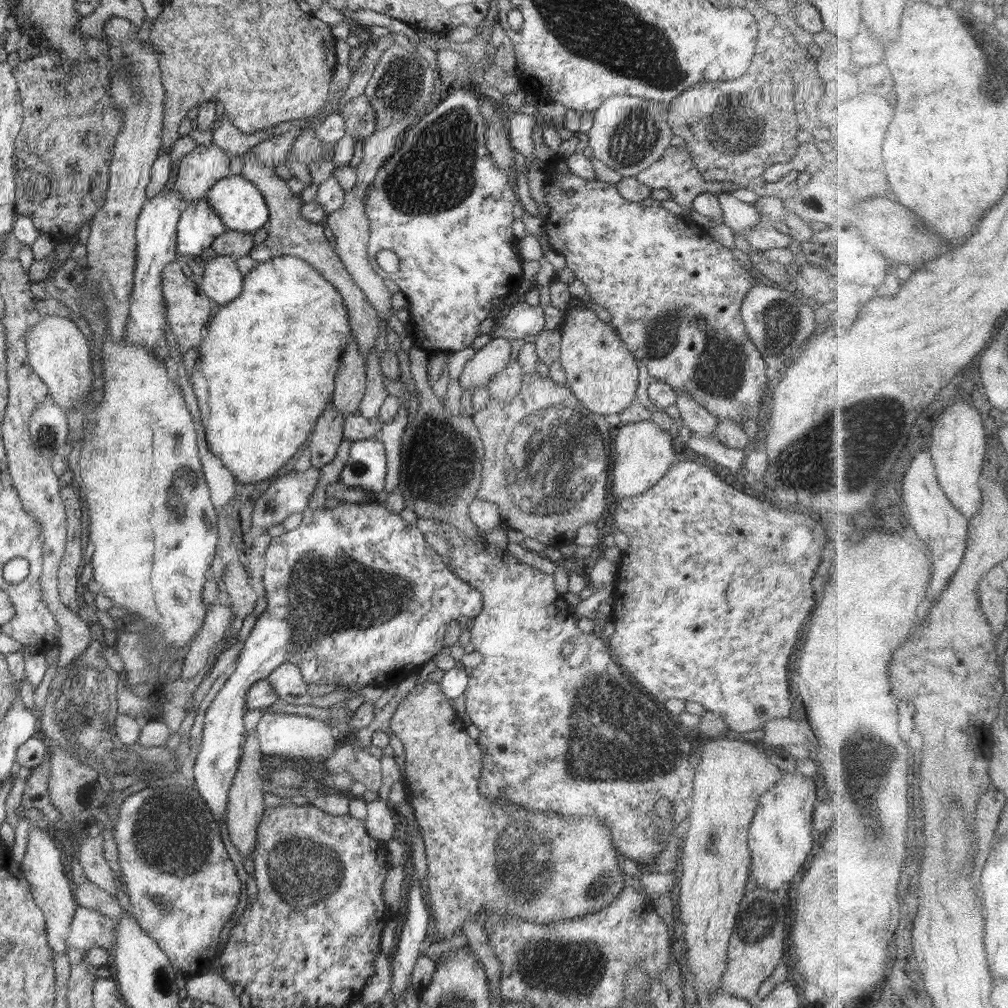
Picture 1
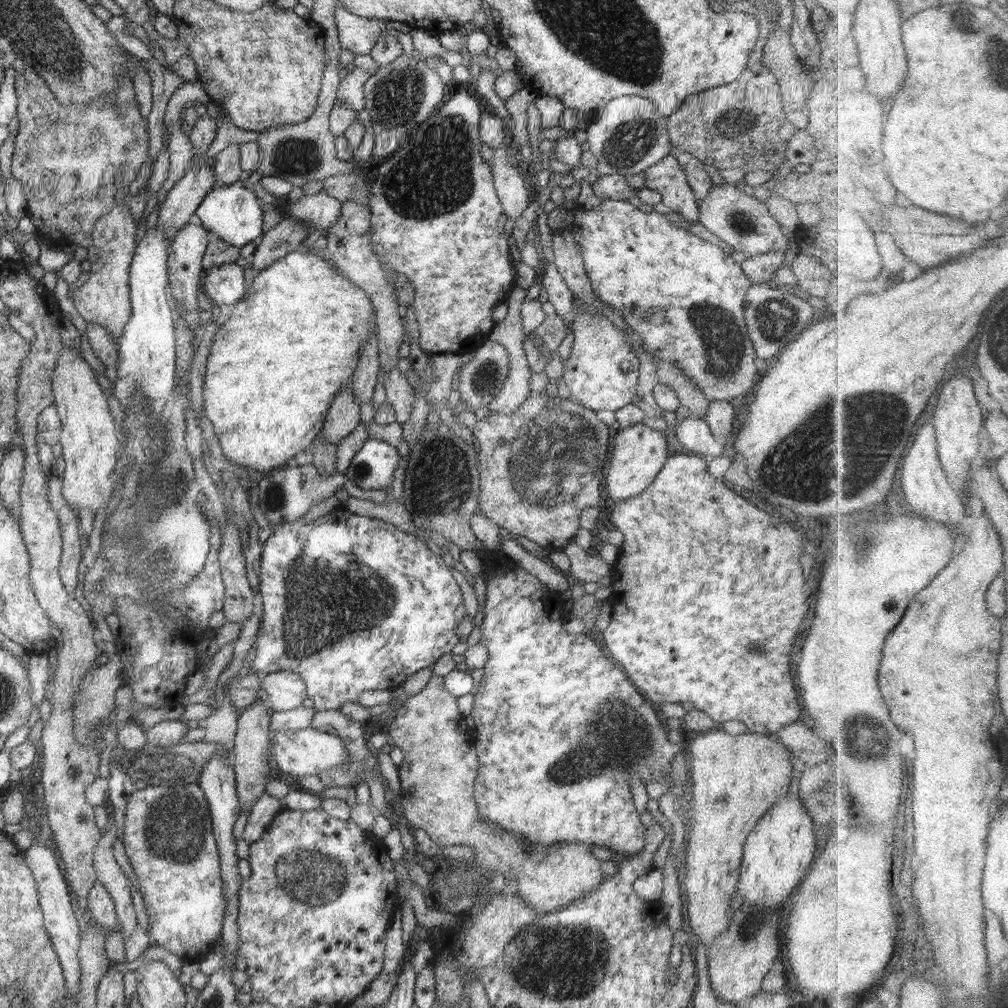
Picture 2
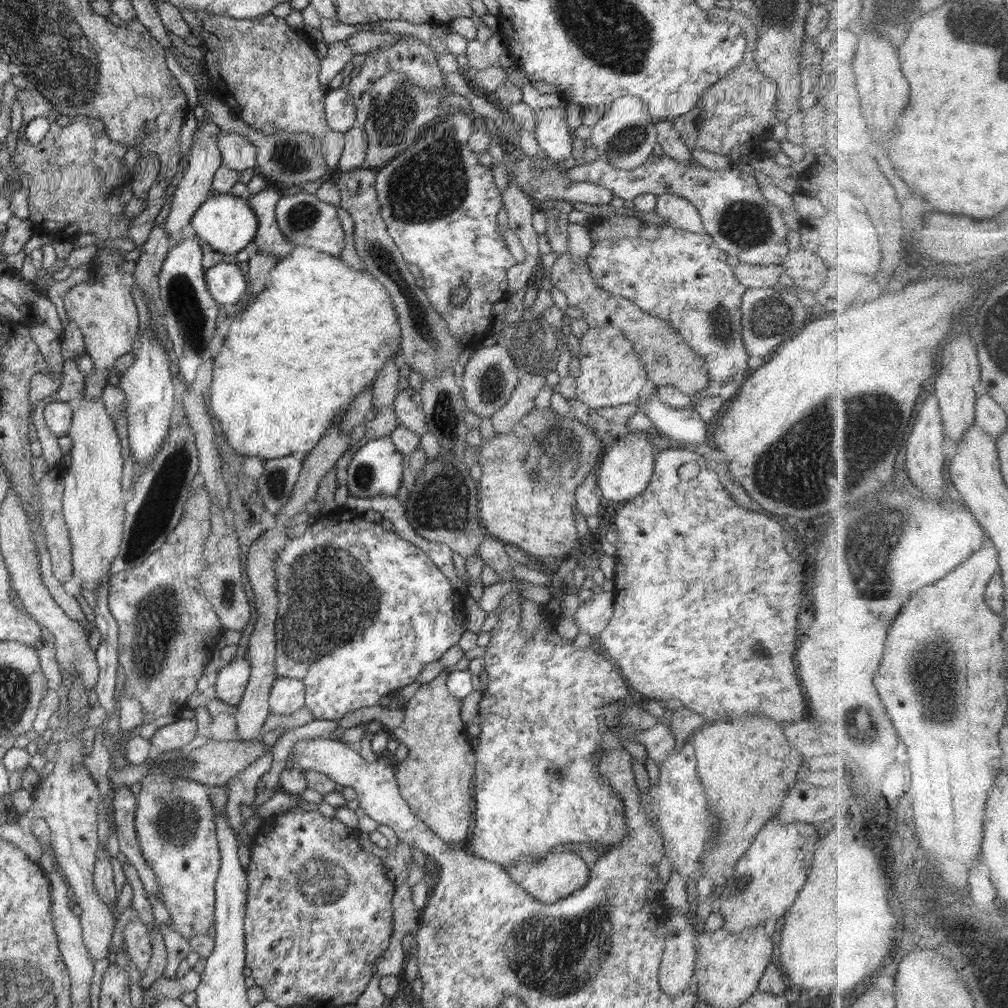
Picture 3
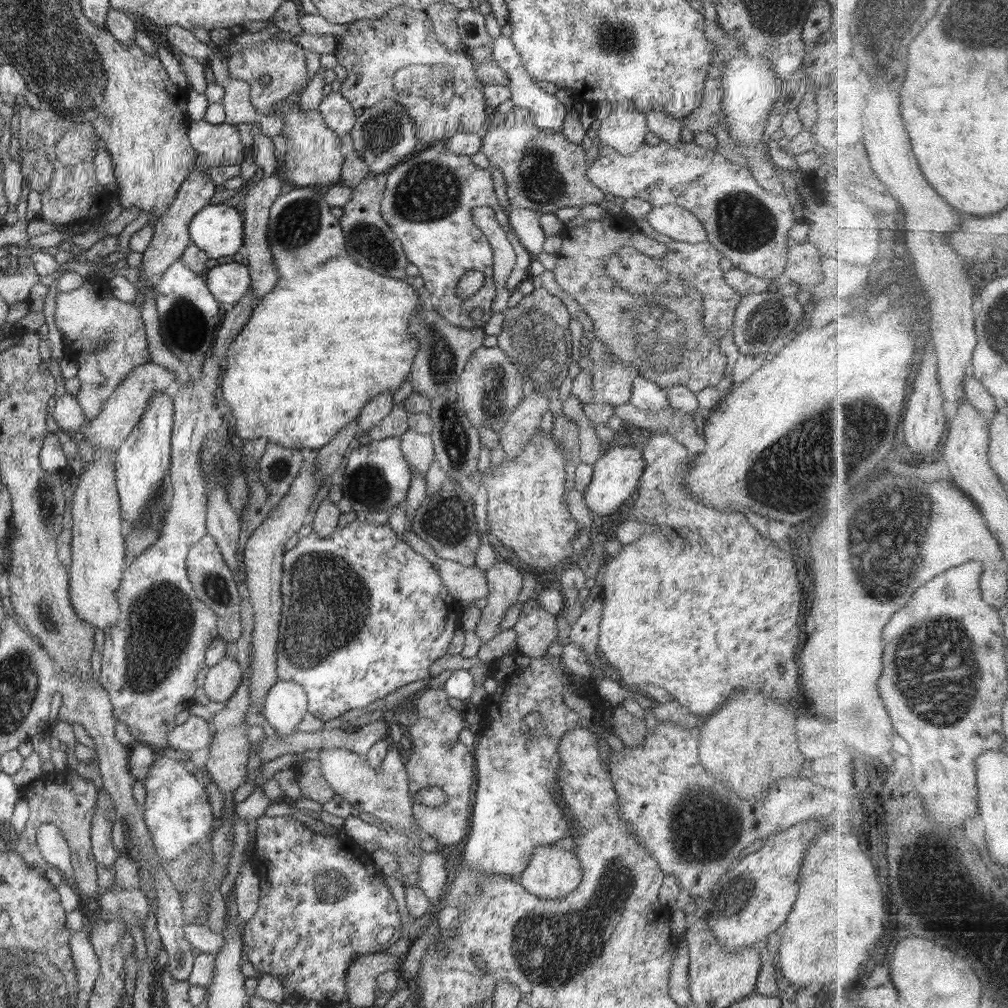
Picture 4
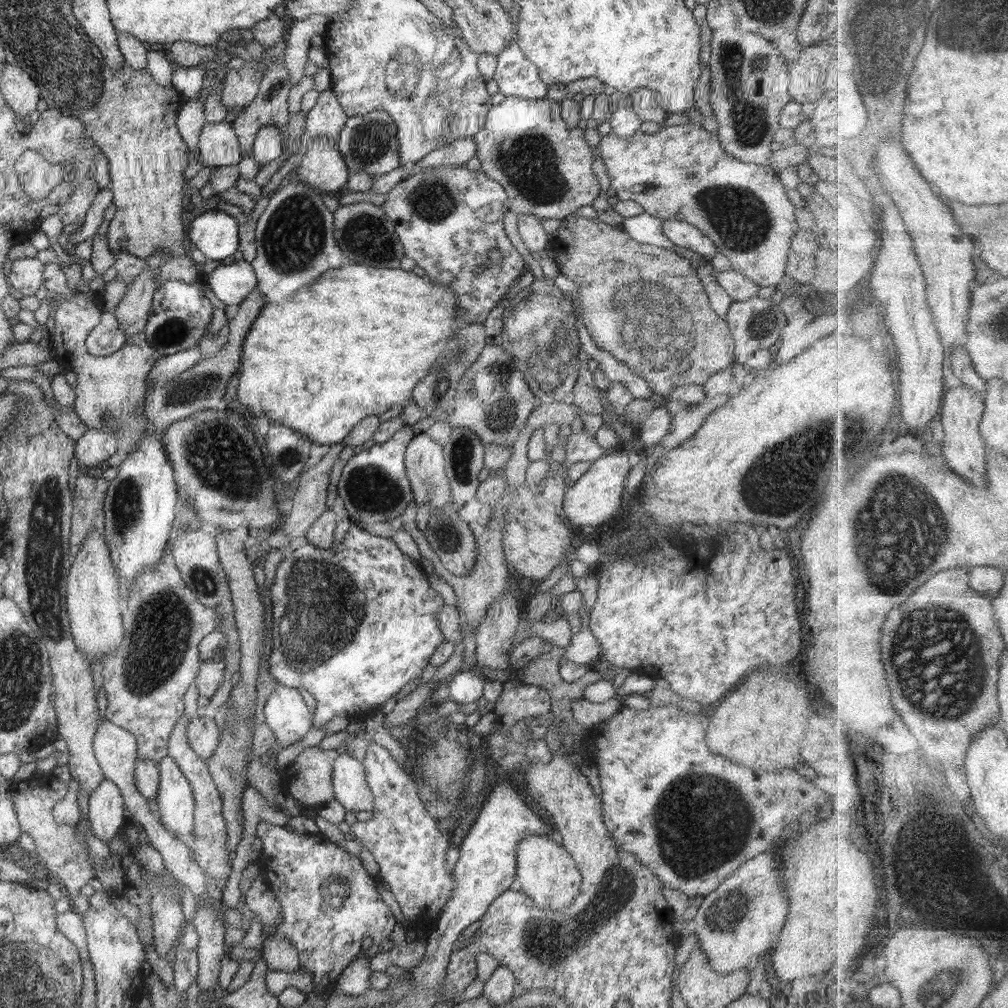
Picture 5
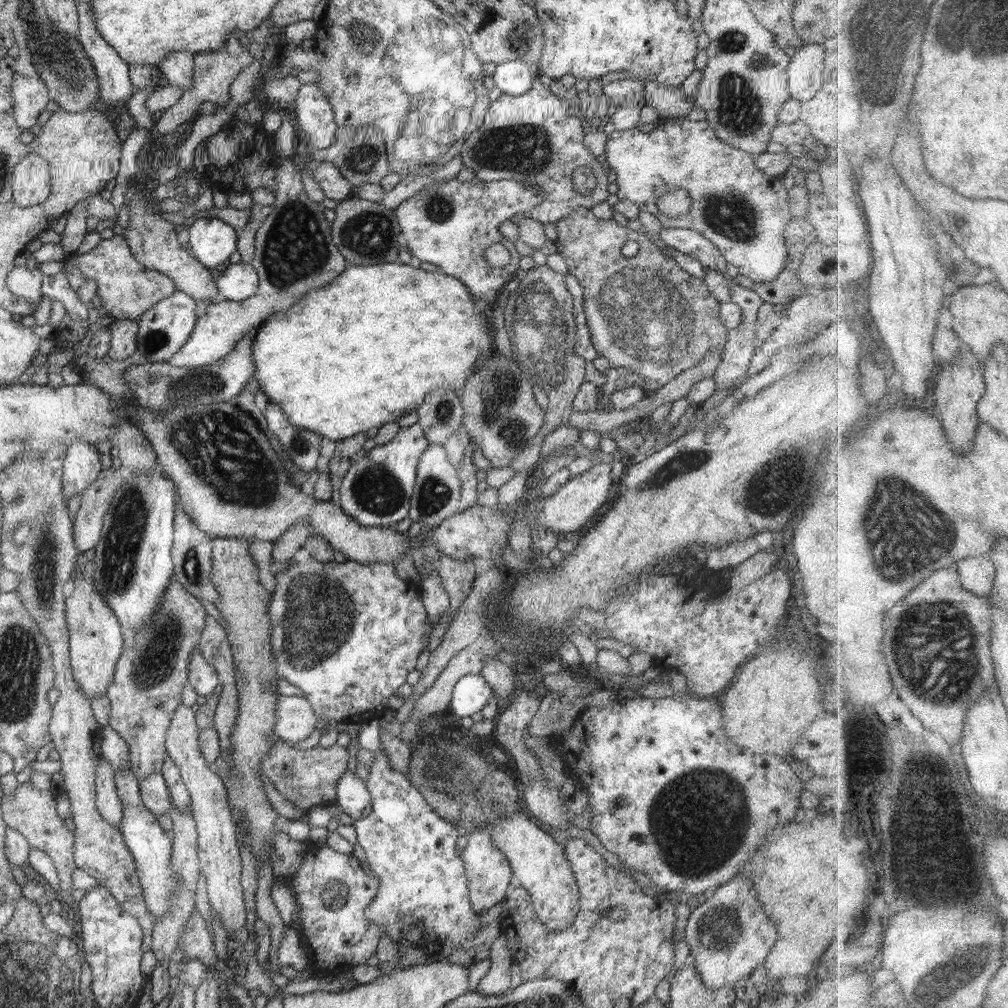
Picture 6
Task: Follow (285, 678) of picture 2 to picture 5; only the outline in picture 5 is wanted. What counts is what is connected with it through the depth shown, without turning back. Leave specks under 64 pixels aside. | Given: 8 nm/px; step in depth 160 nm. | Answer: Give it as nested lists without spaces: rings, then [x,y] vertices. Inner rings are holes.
[[[276,685],[275,691],[267,698],[264,707],[266,724],[274,732],[278,745],[271,750],[274,754],[268,763],[276,764],[277,749],[302,741],[311,728],[310,708],[296,688]],[[248,784],[243,790],[242,797],[243,809],[243,828],[244,840],[254,840],[254,834],[256,834],[256,826],[259,822],[269,822],[278,826],[286,826],[288,822],[289,812],[286,810],[274,811],[263,795],[257,791],[254,787]]]

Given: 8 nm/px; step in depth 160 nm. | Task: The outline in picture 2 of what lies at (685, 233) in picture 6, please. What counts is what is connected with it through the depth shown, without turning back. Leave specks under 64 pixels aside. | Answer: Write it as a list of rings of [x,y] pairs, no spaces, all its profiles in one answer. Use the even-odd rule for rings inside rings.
[[[666,155],[644,171],[644,188],[659,192],[662,204],[668,206],[670,212],[689,222],[698,222],[698,200],[688,185],[684,169],[672,155]]]

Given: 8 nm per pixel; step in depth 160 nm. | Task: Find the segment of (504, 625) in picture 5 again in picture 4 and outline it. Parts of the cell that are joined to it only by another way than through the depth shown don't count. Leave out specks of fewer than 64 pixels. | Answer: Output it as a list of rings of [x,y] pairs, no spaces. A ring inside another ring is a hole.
[[[499,557],[494,566],[485,570],[488,584],[487,604],[481,610],[481,619],[475,633],[481,642],[490,642],[500,631],[507,610],[521,601],[523,570]]]

